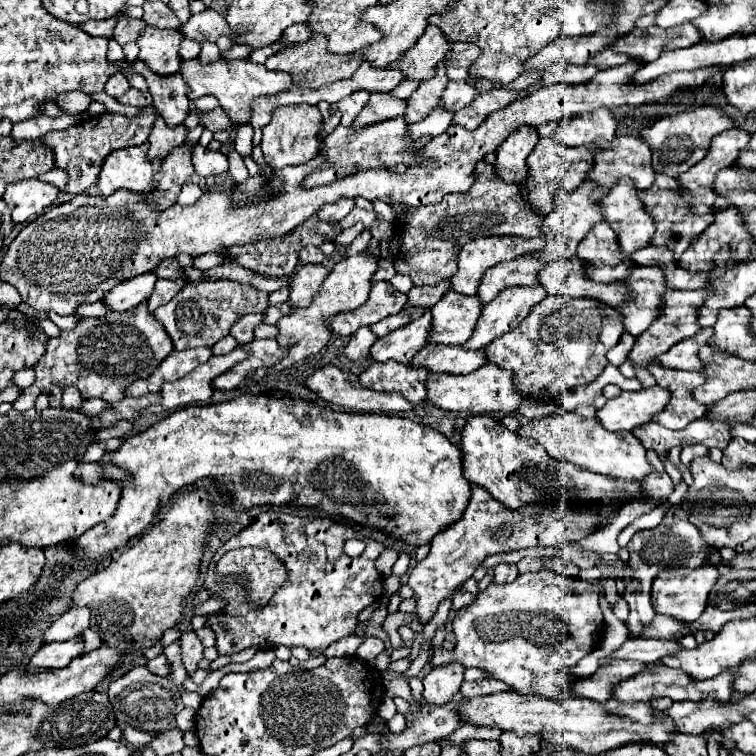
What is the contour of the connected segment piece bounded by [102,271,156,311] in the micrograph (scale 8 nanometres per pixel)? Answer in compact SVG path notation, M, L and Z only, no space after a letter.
M152 271L138 275L136 279L126 279L124 283L118 283L116 287L112 287L112 291L104 295L102 303L112 311L134 309L138 303L142 303L152 295L154 283L156 283L156 275Z

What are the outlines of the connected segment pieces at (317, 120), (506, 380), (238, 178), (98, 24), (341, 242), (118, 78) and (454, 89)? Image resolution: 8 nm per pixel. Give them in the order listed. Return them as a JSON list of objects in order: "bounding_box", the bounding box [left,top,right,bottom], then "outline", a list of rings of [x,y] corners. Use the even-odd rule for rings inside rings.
[{"bounding_box":[262,105,322,169],"outline":[[[288,105],[278,107],[272,113],[272,119],[262,127],[262,153],[270,167],[280,169],[286,165],[302,165],[318,153],[318,133],[322,131],[322,115],[318,107],[312,105]]]},{"bounding_box":[426,363,522,415],"outline":[[[486,363],[470,375],[446,375],[446,373],[430,373],[426,379],[426,403],[450,411],[450,413],[468,413],[468,415],[484,415],[484,413],[514,413],[522,403],[522,395],[514,385],[514,373],[504,371],[494,363]]]},{"bounding_box":[228,149,248,183],"outline":[[[232,149],[232,151],[228,153],[228,161],[230,161],[228,173],[232,175],[232,179],[234,179],[236,183],[244,183],[244,181],[248,179],[248,169],[246,169],[246,165],[244,165],[244,161],[242,161],[242,155],[240,155],[236,149]]]},{"bounding_box":[78,15,120,39],"outline":[[[114,15],[112,19],[106,19],[106,21],[88,21],[86,25],[82,23],[82,25],[78,25],[84,33],[88,33],[88,35],[92,35],[92,37],[106,37],[106,39],[110,39],[112,37],[112,31],[114,31],[114,27],[116,27],[116,23],[118,23],[118,19],[120,19],[120,15]]]},{"bounding_box":[334,223,364,247],"outline":[[[356,223],[356,225],[352,225],[350,229],[344,229],[336,239],[334,239],[334,245],[336,247],[348,247],[360,233],[364,231],[364,225],[362,223]]]},{"bounding_box":[104,73,130,97],"outline":[[[114,73],[114,75],[110,75],[110,79],[106,81],[106,85],[104,85],[104,91],[106,91],[106,95],[110,95],[110,97],[120,97],[122,93],[126,93],[130,87],[128,87],[128,81],[126,81],[126,77],[122,75],[122,73]]]},{"bounding_box":[438,81,478,111],"outline":[[[450,81],[448,87],[444,89],[444,95],[442,95],[438,107],[446,109],[446,111],[458,111],[458,109],[466,107],[476,95],[478,95],[478,91],[472,85],[468,85],[466,81]]]}]

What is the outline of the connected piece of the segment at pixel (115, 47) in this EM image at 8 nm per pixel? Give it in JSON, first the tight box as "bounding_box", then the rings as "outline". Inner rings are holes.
{"bounding_box":[108,39,126,65],"outline":[[[110,39],[110,43],[108,43],[108,63],[112,63],[112,65],[126,65],[123,49],[114,39]]]}

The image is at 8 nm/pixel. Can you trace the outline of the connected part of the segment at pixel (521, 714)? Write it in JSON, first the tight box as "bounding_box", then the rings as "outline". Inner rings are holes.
{"bounding_box":[460,691,678,755],"outline":[[[516,691],[474,697],[460,707],[460,717],[470,725],[486,725],[486,727],[496,725],[502,731],[514,731],[518,735],[540,733],[542,739],[548,743],[566,745],[570,749],[590,755],[600,755],[604,751],[618,749],[628,743],[652,743],[656,747],[664,747],[672,743],[672,735],[678,733],[676,725],[662,711],[654,711],[652,715],[656,717],[656,721],[650,725],[642,725],[628,717],[620,717],[608,711],[602,703],[590,701],[586,697],[558,701],[558,699],[540,699],[540,695],[518,695]]]}

